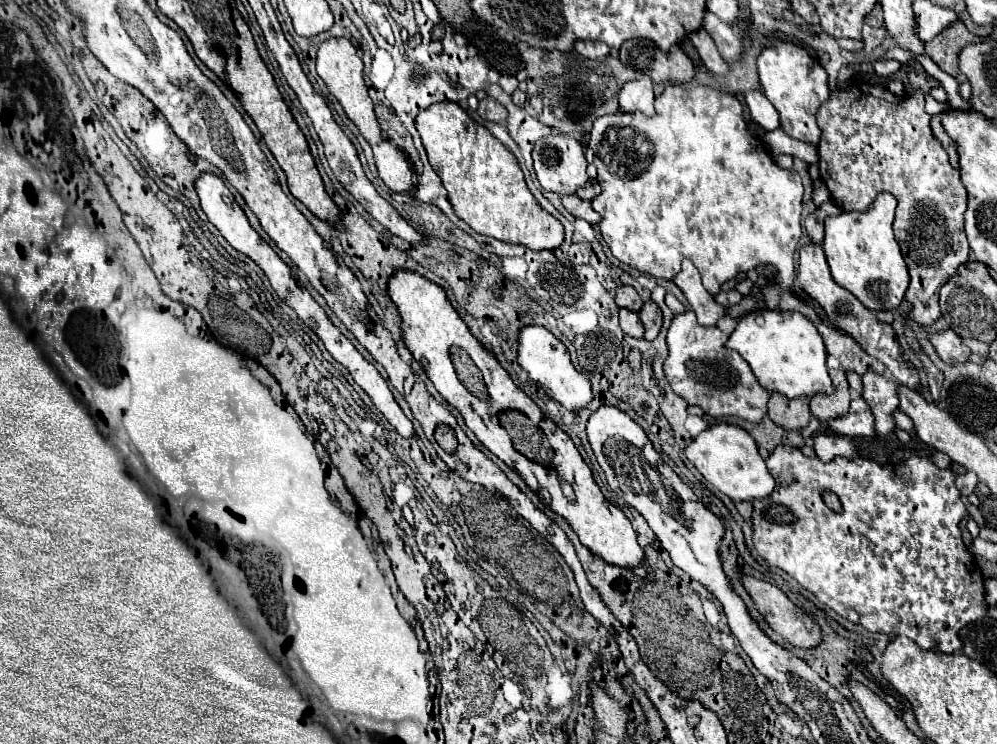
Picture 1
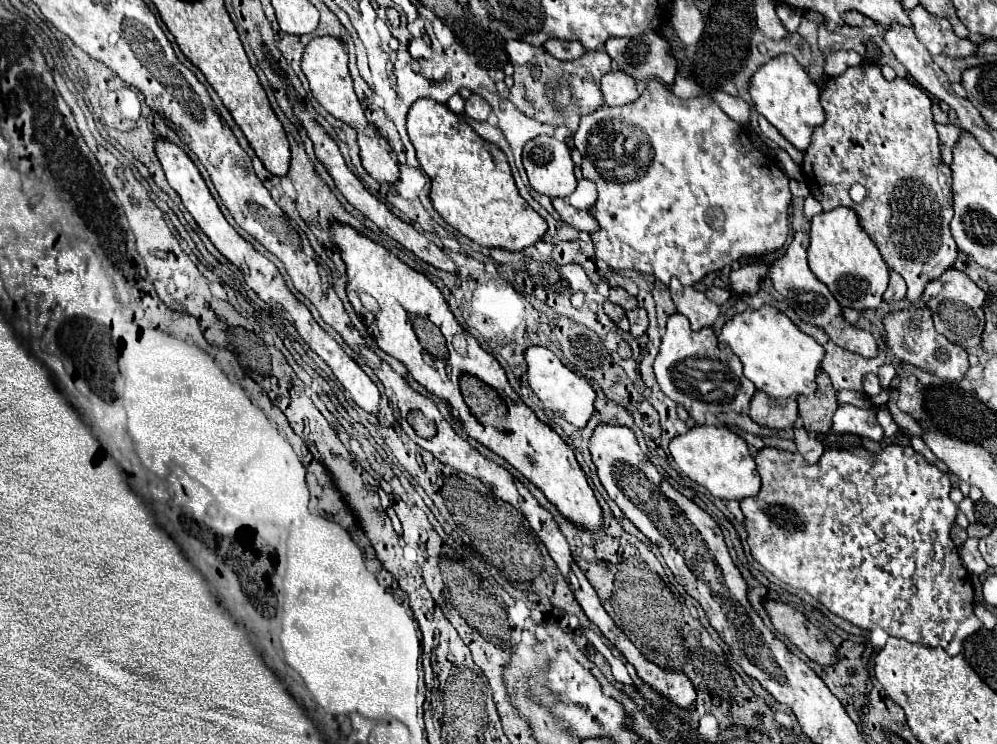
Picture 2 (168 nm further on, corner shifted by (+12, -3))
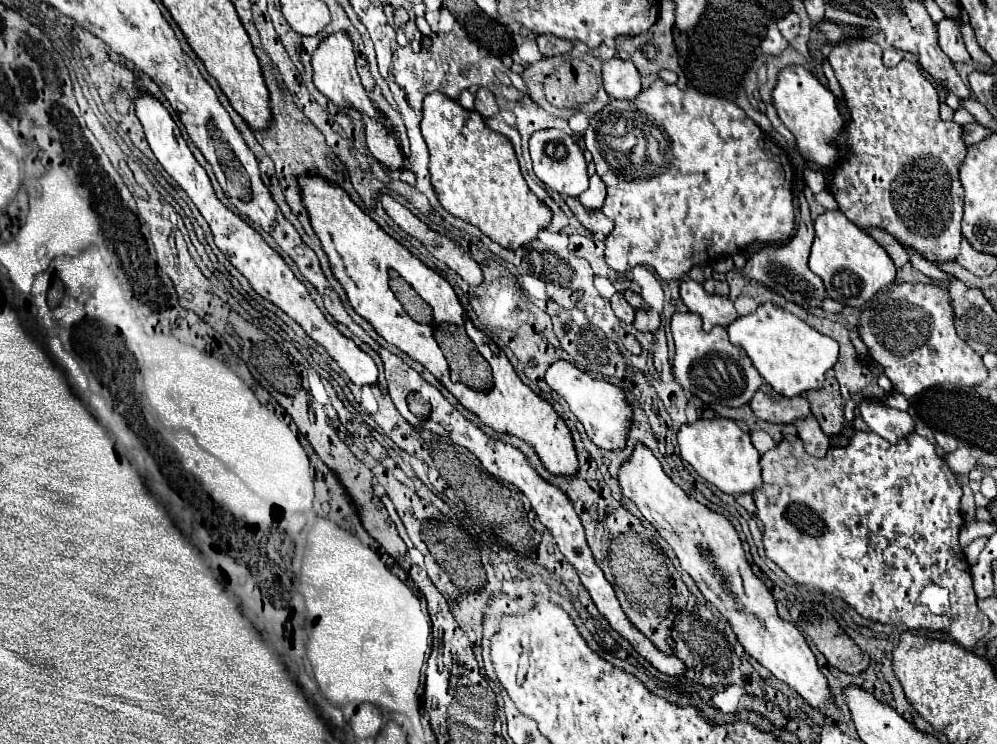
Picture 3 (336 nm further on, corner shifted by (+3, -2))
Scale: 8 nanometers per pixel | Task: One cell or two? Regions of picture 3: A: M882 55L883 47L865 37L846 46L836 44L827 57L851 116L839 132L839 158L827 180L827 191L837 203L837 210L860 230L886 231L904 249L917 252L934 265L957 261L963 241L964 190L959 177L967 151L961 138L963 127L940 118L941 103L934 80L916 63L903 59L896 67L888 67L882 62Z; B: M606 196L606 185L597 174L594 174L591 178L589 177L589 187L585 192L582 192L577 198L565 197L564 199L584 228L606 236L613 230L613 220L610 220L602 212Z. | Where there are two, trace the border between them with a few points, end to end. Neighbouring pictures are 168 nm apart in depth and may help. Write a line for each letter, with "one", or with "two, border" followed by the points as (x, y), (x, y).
A: one
B: two, border (577, 198), (590, 209), (601, 209)

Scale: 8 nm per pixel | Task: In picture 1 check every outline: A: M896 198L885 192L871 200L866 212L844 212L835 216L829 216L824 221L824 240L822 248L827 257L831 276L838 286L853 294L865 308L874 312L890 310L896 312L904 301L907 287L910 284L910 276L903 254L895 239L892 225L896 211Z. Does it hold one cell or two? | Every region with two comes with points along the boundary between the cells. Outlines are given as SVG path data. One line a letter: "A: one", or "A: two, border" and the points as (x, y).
A: one

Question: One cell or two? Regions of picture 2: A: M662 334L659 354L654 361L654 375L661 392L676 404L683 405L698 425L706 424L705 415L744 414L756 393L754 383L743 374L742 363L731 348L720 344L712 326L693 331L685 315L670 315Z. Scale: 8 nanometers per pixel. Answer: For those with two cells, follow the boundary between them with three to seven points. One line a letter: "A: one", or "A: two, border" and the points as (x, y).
A: one

